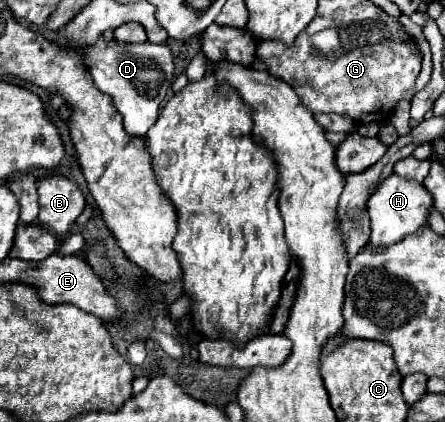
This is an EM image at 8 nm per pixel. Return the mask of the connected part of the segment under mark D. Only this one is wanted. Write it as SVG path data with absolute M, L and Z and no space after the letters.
M103 37L99 43L91 45L85 49L87 63L89 63L89 73L97 85L99 91L111 97L115 109L121 113L125 131L131 137L141 137L145 139L149 127L157 121L159 117L159 107L165 101L169 87L173 83L173 57L171 49L167 45L153 45L153 43L141 43L141 45L131 45L131 43L105 43Z

